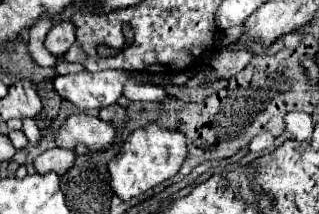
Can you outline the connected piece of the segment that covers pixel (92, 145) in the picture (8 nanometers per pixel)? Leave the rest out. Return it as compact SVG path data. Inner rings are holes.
M86 114L70 116L60 130L56 130L56 144L60 148L74 148L76 144L86 144L90 154L96 154L114 140L114 126L100 118L92 118Z

